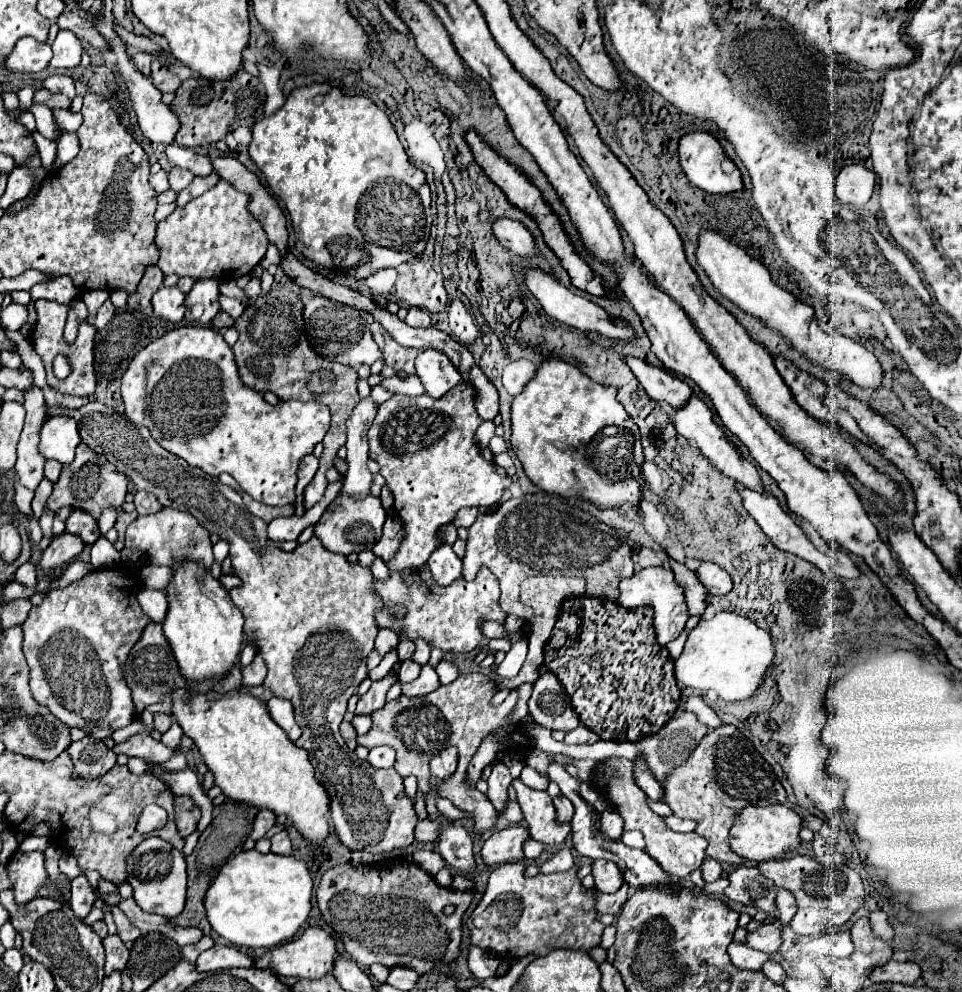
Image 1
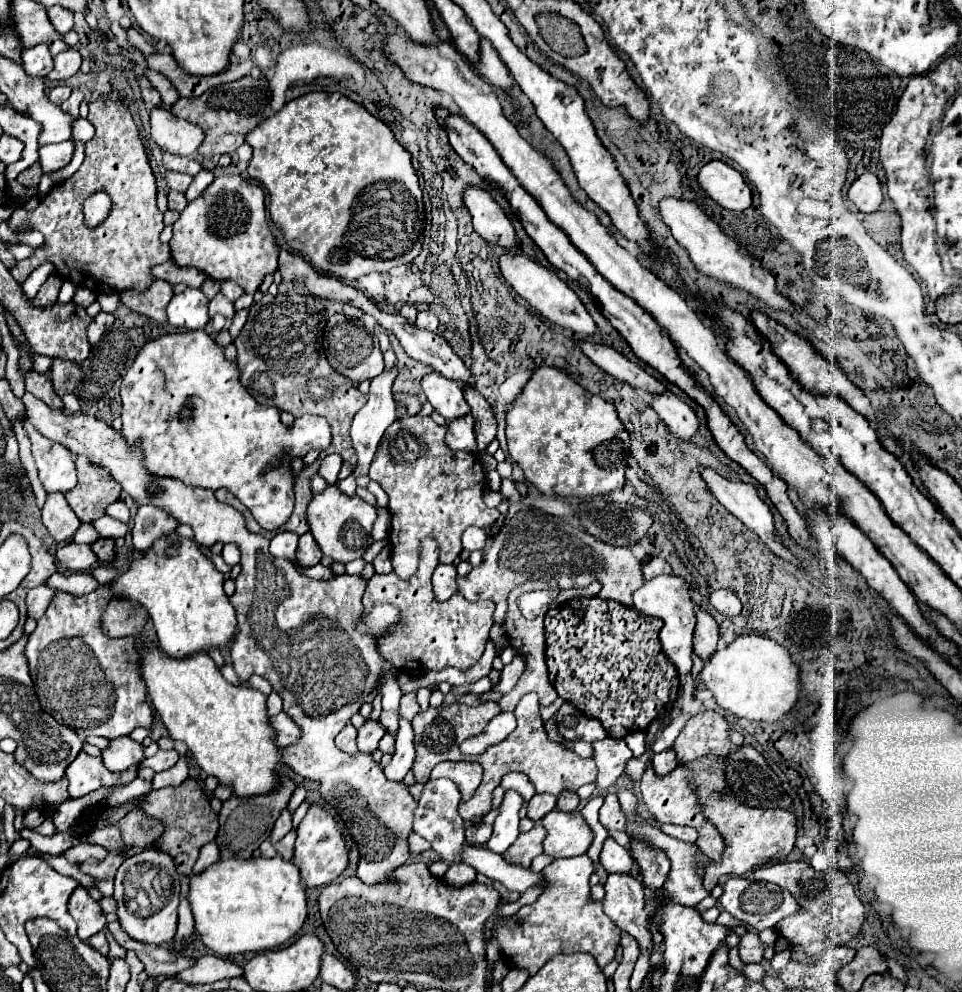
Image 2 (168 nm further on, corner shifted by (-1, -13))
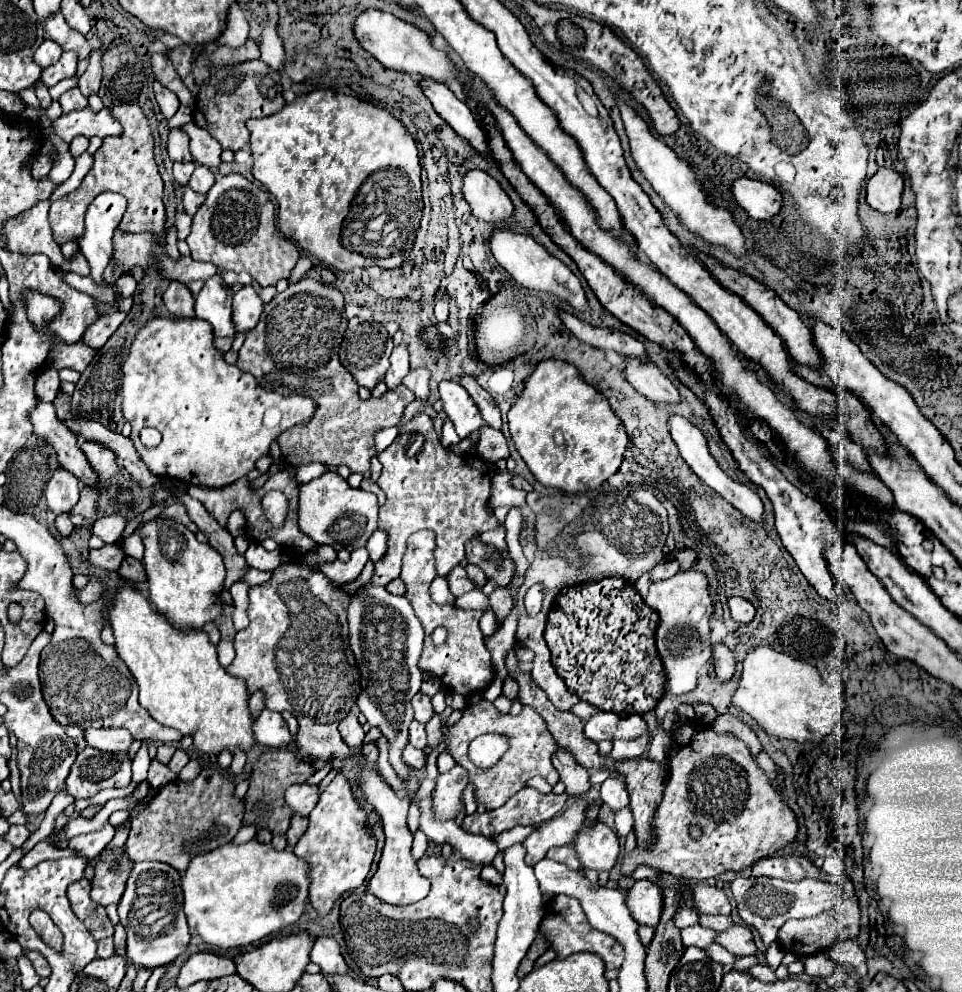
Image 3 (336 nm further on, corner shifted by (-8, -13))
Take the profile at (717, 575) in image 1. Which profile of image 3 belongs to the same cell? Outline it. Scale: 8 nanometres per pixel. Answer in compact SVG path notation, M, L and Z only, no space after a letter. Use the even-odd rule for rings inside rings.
M735 596L735 598L729 598L727 606L729 606L729 610L731 610L731 618L733 618L735 622L747 624L747 622L751 622L753 616L755 616L755 608L753 608L753 604L751 604L749 600L745 600L745 598L737 598L737 596Z

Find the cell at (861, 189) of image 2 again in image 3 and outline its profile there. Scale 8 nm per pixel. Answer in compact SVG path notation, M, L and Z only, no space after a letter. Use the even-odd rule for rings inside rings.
M879 168L867 182L867 204L883 214L895 212L901 202L903 178L899 172Z

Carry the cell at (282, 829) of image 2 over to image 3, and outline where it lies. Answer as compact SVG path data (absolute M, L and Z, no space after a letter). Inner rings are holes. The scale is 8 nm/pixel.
M299 784L299 786L289 786L289 790L285 792L285 802L291 808L291 812L301 814L303 818L309 816L309 812L315 808L317 800L319 800L317 786Z

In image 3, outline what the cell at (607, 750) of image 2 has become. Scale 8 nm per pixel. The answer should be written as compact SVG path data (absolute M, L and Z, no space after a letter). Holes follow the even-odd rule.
M641 736L637 740L617 740L617 742L613 742L611 758L615 758L617 762L639 758L645 752L647 742L649 742L649 736Z

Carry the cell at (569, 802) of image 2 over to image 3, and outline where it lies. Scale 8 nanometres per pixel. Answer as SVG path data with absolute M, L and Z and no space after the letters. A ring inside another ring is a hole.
M561 748L553 756L553 766L559 772L561 782L565 784L565 792L571 798L579 798L579 796L585 796L587 794L587 790L591 788L589 772L581 764L577 764L575 758L567 750Z

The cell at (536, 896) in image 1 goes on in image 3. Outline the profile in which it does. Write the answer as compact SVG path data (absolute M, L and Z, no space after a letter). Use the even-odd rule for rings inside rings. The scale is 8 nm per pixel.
M555 896L553 902L547 904L547 912L545 912L545 918L539 926L539 932L547 940L549 948L557 954L557 958L567 958L575 952L593 952L593 954L599 954L603 958L603 962L609 970L619 968L623 964L623 946L619 946L619 942L615 938L595 930L587 922L587 916L583 914L581 902L577 898Z

